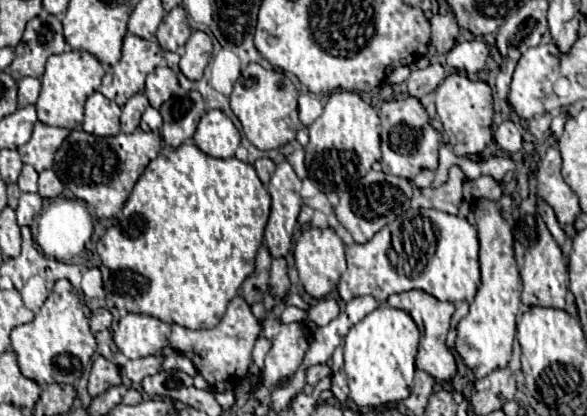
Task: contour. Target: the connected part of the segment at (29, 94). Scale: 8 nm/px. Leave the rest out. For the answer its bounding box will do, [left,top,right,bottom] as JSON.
[18,78,40,106]

